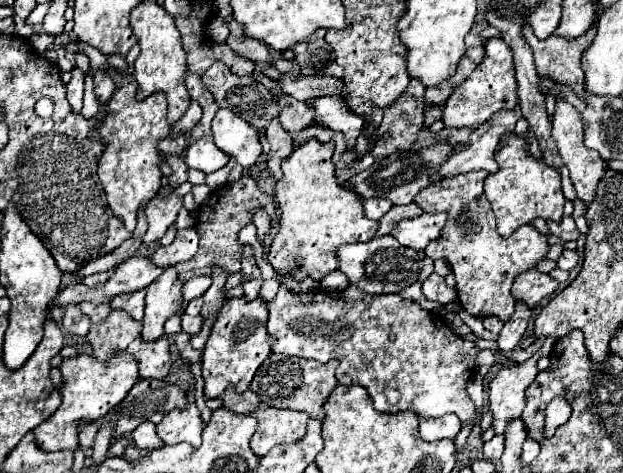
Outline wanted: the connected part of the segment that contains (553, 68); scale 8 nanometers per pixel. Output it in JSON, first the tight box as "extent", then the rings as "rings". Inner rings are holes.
{"extent":[522,26,596,98],"rings":[[[592,26],[582,38],[558,38],[550,36],[546,40],[538,40],[532,34],[532,28],[522,28],[526,42],[534,52],[536,70],[540,76],[554,76],[556,82],[566,84],[578,92],[580,98],[586,96],[584,92],[584,72],[582,72],[582,54],[590,46],[596,28]]]}

